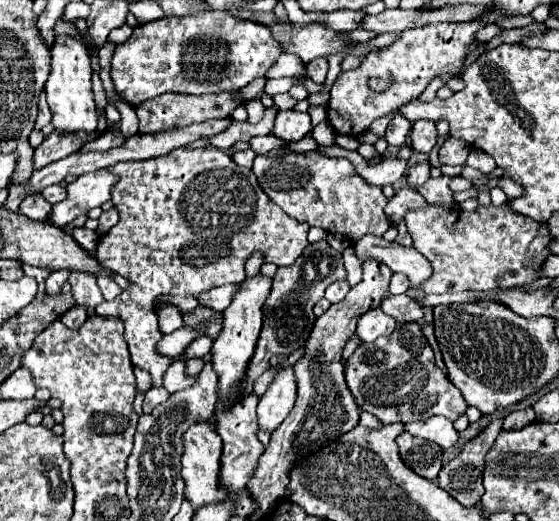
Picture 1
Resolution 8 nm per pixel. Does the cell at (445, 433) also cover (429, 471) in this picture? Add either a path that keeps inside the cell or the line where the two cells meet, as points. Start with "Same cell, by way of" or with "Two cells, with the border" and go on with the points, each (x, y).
Two cells, with the border (406, 431), (413, 436), (418, 436), (423, 438), (423, 440), (438, 444), (444, 451)

